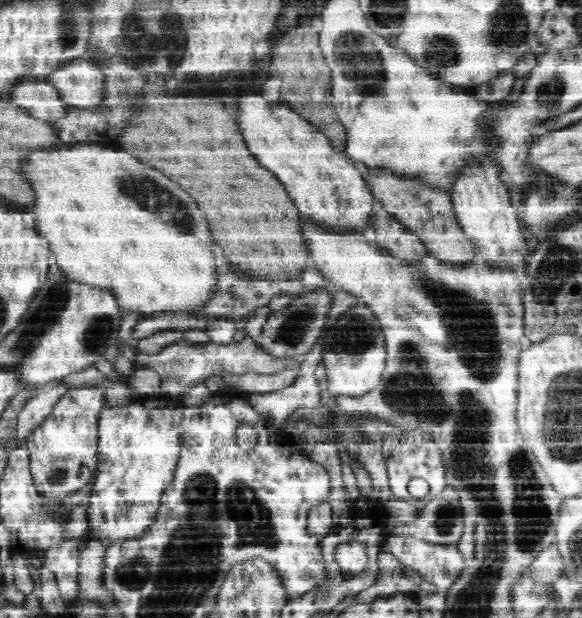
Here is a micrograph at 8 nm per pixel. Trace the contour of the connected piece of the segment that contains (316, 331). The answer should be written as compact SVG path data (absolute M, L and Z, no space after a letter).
M326 289L308 290L305 295L294 298L293 303L282 311L269 314L268 323L265 323L260 336L255 340L255 348L270 357L301 358L323 333L331 302Z

